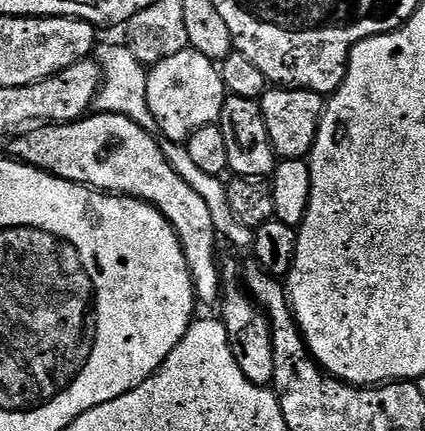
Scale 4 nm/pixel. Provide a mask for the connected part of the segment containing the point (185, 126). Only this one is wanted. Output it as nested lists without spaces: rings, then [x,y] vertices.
[[[186,46],[183,52],[174,52],[156,64],[149,69],[146,78],[147,104],[154,115],[157,131],[163,137],[182,142],[200,126],[221,121],[228,93],[215,61]]]

